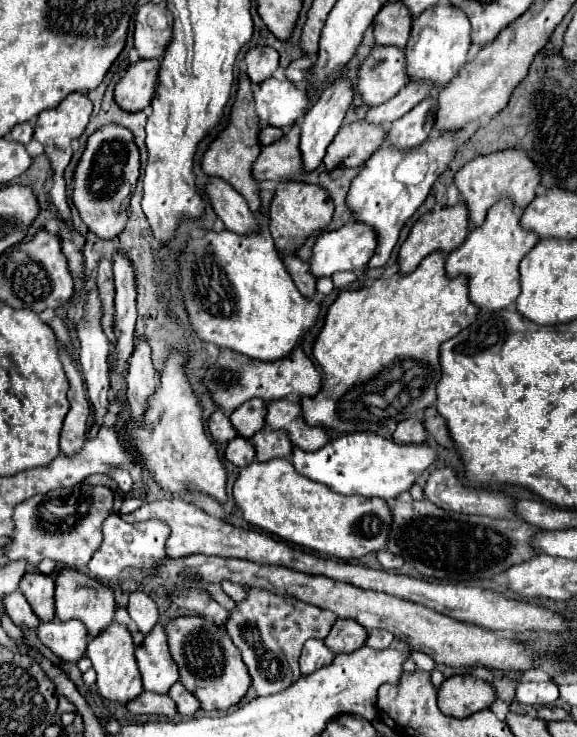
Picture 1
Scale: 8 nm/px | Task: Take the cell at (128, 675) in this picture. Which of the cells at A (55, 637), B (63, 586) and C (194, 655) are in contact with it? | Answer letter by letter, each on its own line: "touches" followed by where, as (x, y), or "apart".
A: touches (87, 646)
B: touches (102, 631)
C: apart

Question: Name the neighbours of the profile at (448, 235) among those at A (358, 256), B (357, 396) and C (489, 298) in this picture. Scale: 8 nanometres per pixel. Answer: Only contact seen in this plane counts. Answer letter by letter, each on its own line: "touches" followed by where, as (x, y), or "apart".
A: apart
B: touches (421, 260)
C: touches (459, 246)

